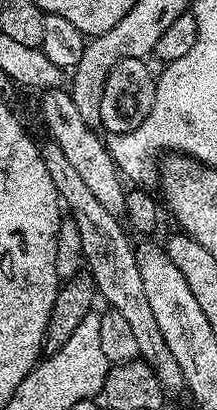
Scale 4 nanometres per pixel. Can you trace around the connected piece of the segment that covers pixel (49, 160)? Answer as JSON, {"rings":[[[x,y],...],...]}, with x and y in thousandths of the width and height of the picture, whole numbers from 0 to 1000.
{"rings":[[[244,346],[217,349],[217,359],[198,359],[194,378],[207,412],[221,415],[221,429],[258,456],[281,495],[313,515],[313,527],[341,537],[350,561],[369,561],[369,600],[378,602],[387,654],[406,671],[433,680],[447,720],[465,729],[475,722],[507,739],[493,744],[521,759],[548,761],[590,785],[590,798],[608,802],[608,815],[627,824],[645,876],[682,893],[700,893],[700,912],[719,912],[747,949],[770,959],[820,954],[834,959],[848,939],[829,912],[829,890],[816,888],[811,873],[793,873],[793,854],[774,854],[774,834],[756,834],[756,815],[737,815],[737,795],[719,788],[719,773],[700,768],[682,724],[664,720],[664,688],[645,680],[645,649],[627,649],[627,629],[618,627],[622,598],[599,595],[594,580],[581,578],[585,559],[553,544],[548,529],[498,522],[498,512],[479,512],[479,502],[461,502],[461,493],[429,478],[424,463],[406,463],[396,446],[369,437],[369,424],[318,402],[313,385],[300,385],[295,371],[267,356]]]}

